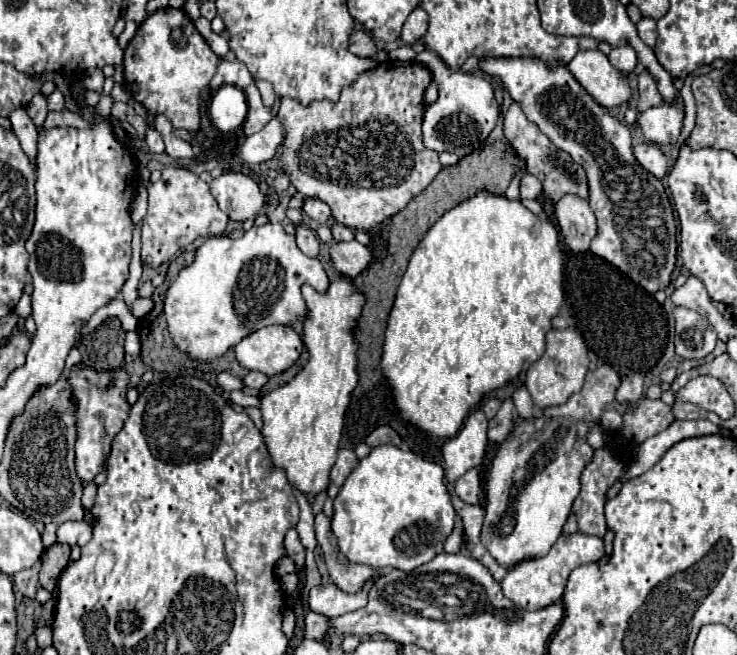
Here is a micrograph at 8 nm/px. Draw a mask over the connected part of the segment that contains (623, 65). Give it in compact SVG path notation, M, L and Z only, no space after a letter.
M631 46L613 48L611 54L609 54L609 60L623 74L631 74L635 70L635 66L637 66L637 56L635 56L635 50Z

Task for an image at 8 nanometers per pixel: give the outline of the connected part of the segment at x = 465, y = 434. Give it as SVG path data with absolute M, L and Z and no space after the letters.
M473 410L461 430L449 438L443 446L445 458L445 478L453 486L467 470L479 466L485 456L487 446L487 418L481 410Z

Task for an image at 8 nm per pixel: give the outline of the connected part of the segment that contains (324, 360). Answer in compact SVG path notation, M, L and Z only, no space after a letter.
M333 280L325 294L303 286L307 302L307 318L303 322L303 342L309 350L307 366L283 388L277 388L261 398L263 428L261 436L271 456L273 468L281 468L293 488L317 496L329 486L329 472L339 450L345 410L349 406L351 390L357 384L357 356L353 328L365 304L363 294L351 280Z

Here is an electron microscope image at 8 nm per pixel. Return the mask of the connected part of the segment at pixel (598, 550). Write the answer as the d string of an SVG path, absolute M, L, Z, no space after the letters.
M569 534L569 536L561 536L553 548L549 550L547 556L543 558L535 558L535 560L525 560L513 568L509 568L505 580L501 582L503 594L515 602L519 608L525 610L541 610L549 604L555 604L557 600L561 600L563 594L563 584L567 582L567 576L581 564L589 564L589 562L597 562L601 560L605 554L603 550L603 540L597 536L587 536L587 534Z

